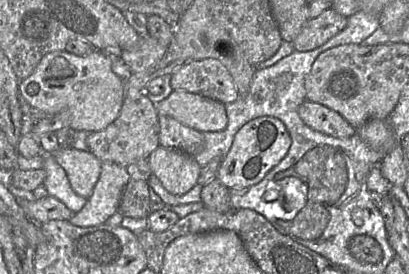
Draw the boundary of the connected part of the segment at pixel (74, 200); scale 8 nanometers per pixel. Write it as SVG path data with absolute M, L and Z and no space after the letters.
M44 152L43 168L46 172L42 183L48 194L63 202L73 213L79 212L87 199L71 187L66 171L55 161L52 153Z

